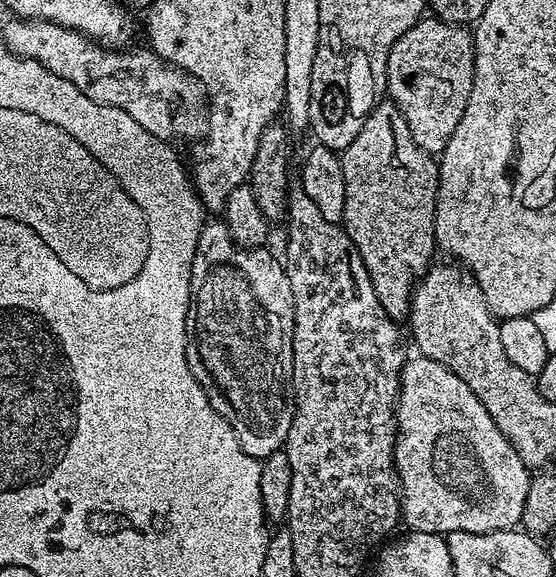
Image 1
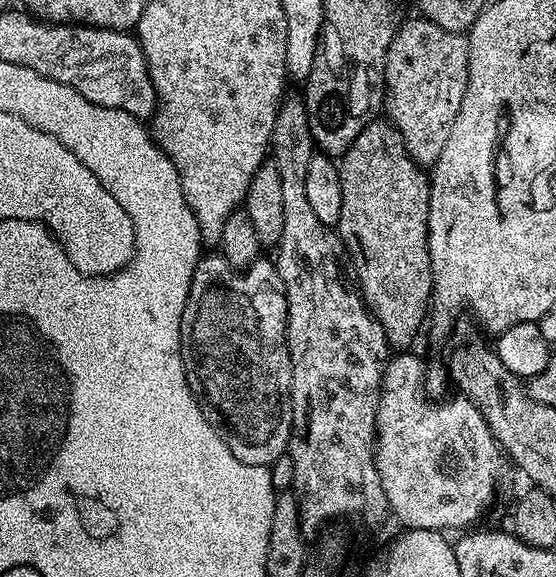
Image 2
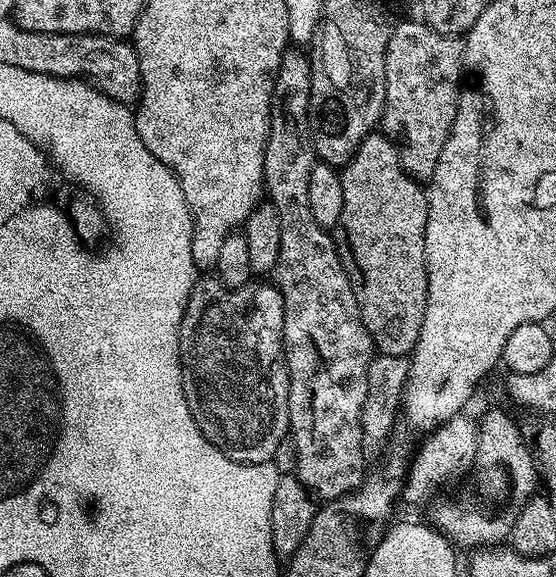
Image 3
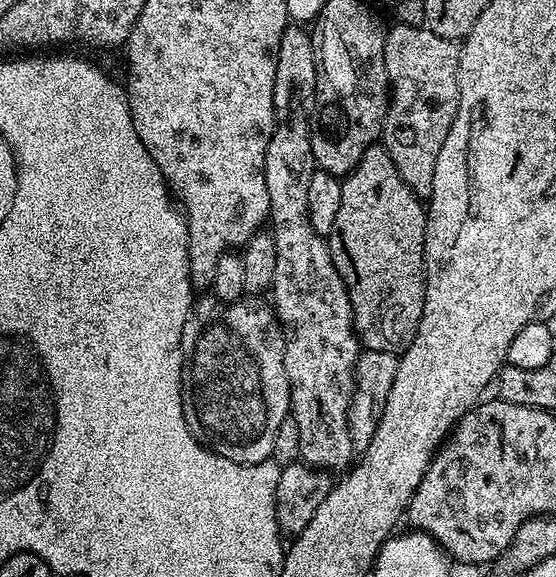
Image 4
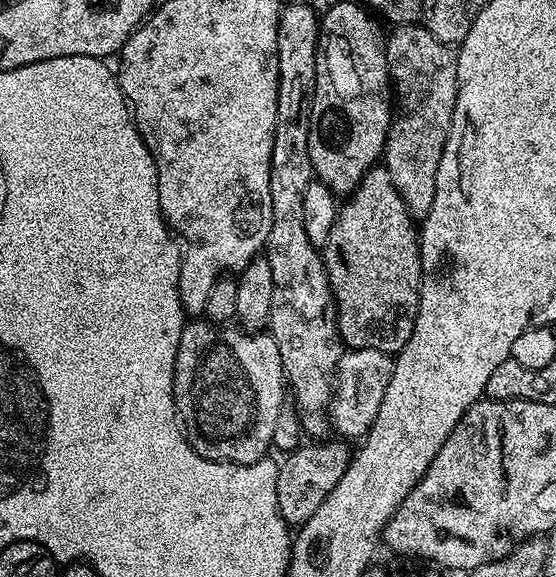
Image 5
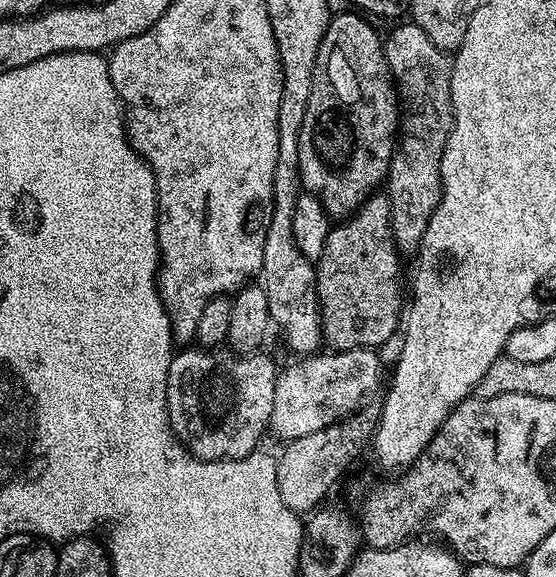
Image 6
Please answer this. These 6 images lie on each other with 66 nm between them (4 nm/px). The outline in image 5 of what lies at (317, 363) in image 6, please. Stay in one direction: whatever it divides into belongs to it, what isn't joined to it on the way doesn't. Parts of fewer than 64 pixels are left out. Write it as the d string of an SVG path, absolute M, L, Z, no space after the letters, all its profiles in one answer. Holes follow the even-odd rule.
M354 348L341 355L340 363L336 365L334 373L334 399L330 405L331 423L341 432L339 433L341 437L350 436L359 441L367 436L374 418L378 418L378 406L382 406L382 394L386 394L393 363L393 357L389 353L373 348Z

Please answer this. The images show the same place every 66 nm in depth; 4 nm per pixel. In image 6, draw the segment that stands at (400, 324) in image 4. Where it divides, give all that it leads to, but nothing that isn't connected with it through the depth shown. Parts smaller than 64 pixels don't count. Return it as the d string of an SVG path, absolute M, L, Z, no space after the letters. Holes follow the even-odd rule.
M373 194L364 201L364 205L353 212L351 216L341 219L337 226L329 227L328 237L326 238L326 246L322 250L320 259L315 261L316 269L316 296L320 299L320 335L323 343L329 349L345 352L346 350L354 350L355 348L379 349L379 344L384 344L392 335L397 335L398 325L402 320L402 309L406 304L406 276L404 280L404 272L400 269L401 253L396 247L396 239L392 237L392 202L384 194Z

